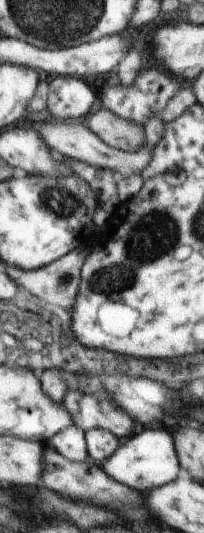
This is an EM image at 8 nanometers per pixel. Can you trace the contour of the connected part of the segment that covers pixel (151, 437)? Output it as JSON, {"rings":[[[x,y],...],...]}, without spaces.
{"rings":[[[148,428],[140,434],[128,436],[106,460],[103,460],[102,470],[110,478],[138,490],[152,490],[164,486],[176,480],[181,473],[173,436],[163,428]]]}

